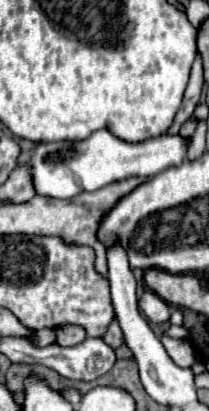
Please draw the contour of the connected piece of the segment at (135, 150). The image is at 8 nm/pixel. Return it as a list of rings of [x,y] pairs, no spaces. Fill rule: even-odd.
[[[98,129],[84,141],[38,143],[34,149],[20,153],[18,165],[30,165],[36,195],[52,199],[70,199],[78,193],[96,191],[116,181],[124,181],[130,177],[148,179],[168,167],[178,167],[186,159],[190,141],[190,137],[166,133],[142,143],[126,143],[114,137],[108,129]]]

